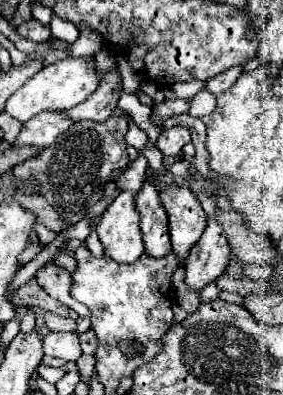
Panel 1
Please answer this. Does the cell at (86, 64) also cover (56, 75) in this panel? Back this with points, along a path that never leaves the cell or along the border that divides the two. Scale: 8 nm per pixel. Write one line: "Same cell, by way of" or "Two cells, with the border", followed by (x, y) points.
Same cell, by way of (70, 67)

